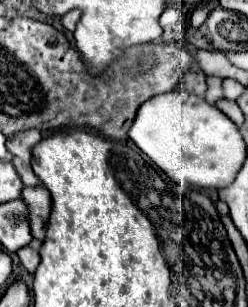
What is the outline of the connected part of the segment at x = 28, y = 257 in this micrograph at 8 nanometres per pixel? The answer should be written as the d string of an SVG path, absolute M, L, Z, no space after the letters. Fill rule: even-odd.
M33 239L29 245L16 251L16 255L20 257L20 263L24 265L24 269L26 269L28 273L34 273L36 267L38 267L38 263L40 263L38 251L40 250L41 245L42 241Z

